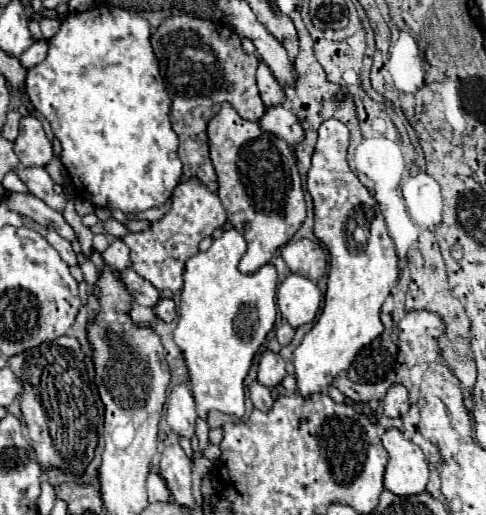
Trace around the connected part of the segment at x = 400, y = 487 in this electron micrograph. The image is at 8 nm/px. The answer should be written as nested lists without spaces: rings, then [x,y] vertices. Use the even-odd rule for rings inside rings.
[[[399,429],[385,431],[381,441],[389,453],[389,463],[385,469],[385,489],[399,497],[423,493],[429,477],[423,451],[415,443],[407,441]]]

